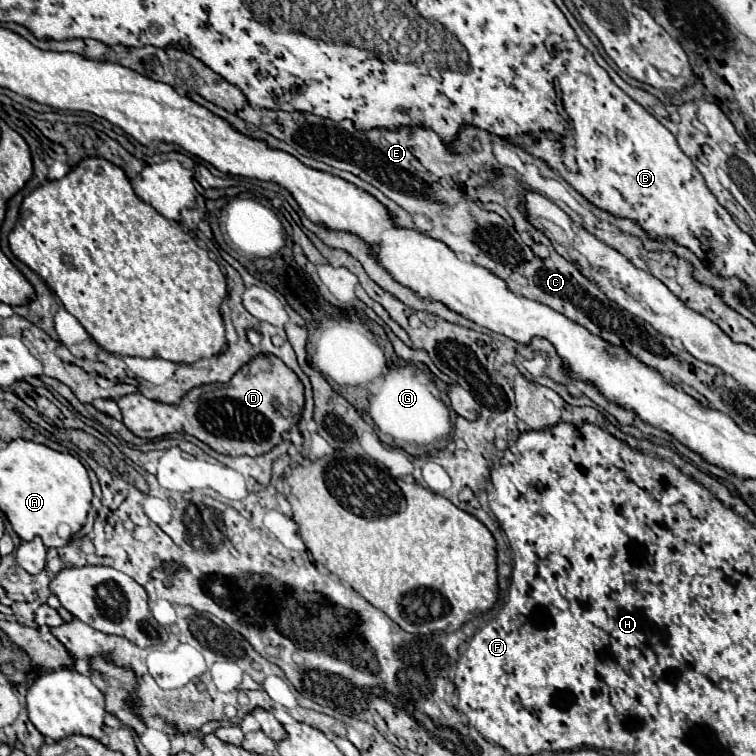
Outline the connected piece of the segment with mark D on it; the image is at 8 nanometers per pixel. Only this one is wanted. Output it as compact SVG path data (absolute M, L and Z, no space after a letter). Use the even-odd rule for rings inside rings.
M258 354L242 366L226 384L208 384L190 390L180 404L170 406L142 394L128 394L118 400L124 426L140 438L160 438L184 432L228 456L260 456L282 442L282 434L294 428L304 408L304 386L298 376L276 356Z

